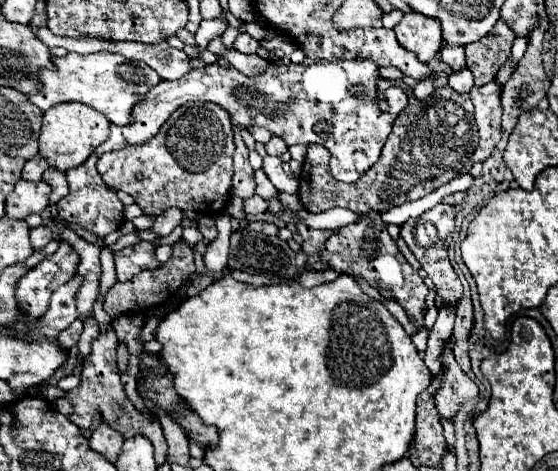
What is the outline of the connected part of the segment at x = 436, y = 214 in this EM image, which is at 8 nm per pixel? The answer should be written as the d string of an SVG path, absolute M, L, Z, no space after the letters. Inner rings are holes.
M438 203L436 207L428 209L418 219L408 219L400 229L402 239L408 243L410 251L416 255L416 259L420 261L420 265L426 269L428 277L436 285L436 293L438 293L436 295L436 307L440 303L460 301L460 297L462 297L462 283L460 283L460 279L458 279L456 271L452 269L450 259L448 259L448 245L452 241L452 233L454 233L454 207L444 205L444 203Z

